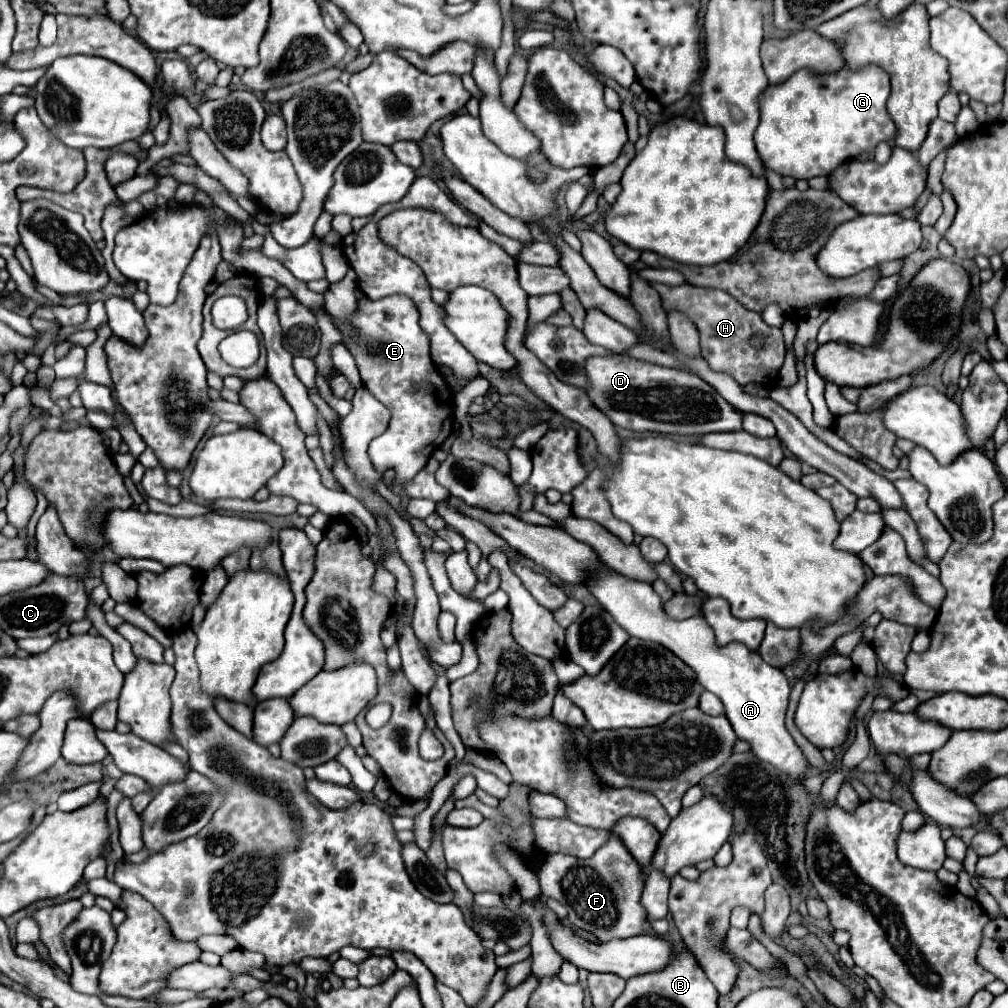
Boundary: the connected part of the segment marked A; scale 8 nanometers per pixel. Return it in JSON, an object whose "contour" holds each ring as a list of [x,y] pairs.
{"contour":[[[601,570],[595,576],[589,580],[587,588],[615,618],[615,622],[635,638],[661,642],[661,646],[673,650],[675,656],[691,666],[703,688],[721,698],[725,716],[731,722],[737,738],[749,742],[751,752],[759,762],[775,766],[777,770],[787,774],[791,782],[803,782],[807,778],[809,762],[785,728],[785,712],[791,688],[787,676],[779,668],[769,666],[757,652],[749,650],[745,644],[717,646],[713,628],[705,622],[703,616],[693,616],[683,622],[669,620],[661,608],[663,602],[659,594],[651,588],[649,582],[631,580],[609,570]]]}

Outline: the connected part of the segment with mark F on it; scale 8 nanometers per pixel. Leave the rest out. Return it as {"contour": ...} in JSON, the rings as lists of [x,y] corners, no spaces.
{"contour":[[[611,836],[609,842],[589,860],[547,854],[545,864],[539,870],[539,882],[543,896],[555,898],[569,910],[567,918],[571,926],[595,934],[599,942],[637,936],[645,930],[645,910],[639,904],[643,874],[617,836]]]}

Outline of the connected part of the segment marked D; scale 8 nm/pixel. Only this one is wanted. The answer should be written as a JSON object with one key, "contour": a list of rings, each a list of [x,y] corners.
{"contour":[[[593,356],[585,364],[589,376],[587,396],[609,416],[615,426],[637,432],[661,432],[679,436],[701,436],[709,432],[743,430],[741,412],[733,408],[713,386],[695,374],[665,368],[621,356]]]}

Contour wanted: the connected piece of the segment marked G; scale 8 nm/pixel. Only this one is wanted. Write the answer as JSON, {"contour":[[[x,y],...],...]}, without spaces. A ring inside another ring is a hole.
{"contour":[[[865,66],[865,70],[845,70],[841,68],[839,72],[833,74],[813,74],[813,70],[799,70],[797,74],[793,74],[791,78],[787,78],[785,82],[777,84],[777,86],[767,86],[761,92],[761,98],[757,98],[757,106],[759,106],[759,126],[755,130],[755,148],[763,160],[763,164],[771,170],[775,170],[781,176],[793,176],[793,178],[815,178],[815,176],[827,176],[831,174],[837,166],[841,166],[843,162],[855,160],[863,154],[873,154],[879,142],[887,142],[893,140],[897,134],[897,128],[893,126],[893,120],[889,118],[887,110],[885,110],[885,102],[889,98],[889,74],[885,74],[885,70],[877,70],[877,66]]]}

